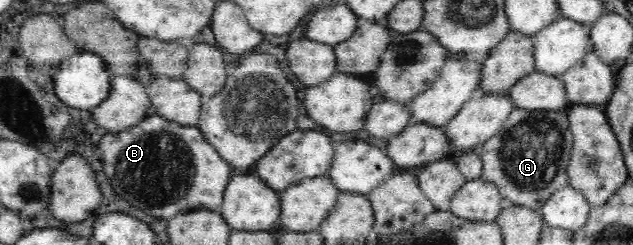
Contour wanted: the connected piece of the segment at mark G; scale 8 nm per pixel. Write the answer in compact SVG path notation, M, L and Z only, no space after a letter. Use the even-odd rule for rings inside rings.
M515 107L498 134L477 149L483 163L481 177L498 187L504 209L514 205L540 211L554 192L570 184L566 170L573 144L566 114L556 109Z

